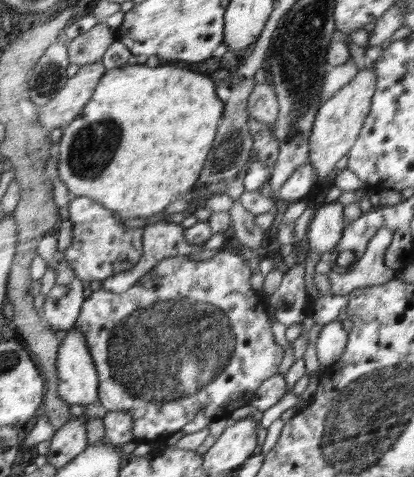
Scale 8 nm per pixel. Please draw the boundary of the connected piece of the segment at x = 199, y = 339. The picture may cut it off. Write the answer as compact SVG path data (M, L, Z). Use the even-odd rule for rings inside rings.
M220 250L209 254L209 257L202 261L191 260L188 255L171 256L158 262L150 272L147 272L125 292L109 292L103 287L92 292L91 296L82 304L80 317L76 319L75 325L81 329L85 336L90 356L92 356L97 370L100 404L108 411L126 411L132 415L134 439L131 446L139 445L141 441L148 442L152 454L162 454L168 448L167 441L170 435L188 424L198 414L200 408L204 408L202 410L204 416L211 420L216 417L227 417L248 405L250 394L254 398L257 388L266 379L278 374L278 364L284 356L284 350L272 338L270 318L258 314L258 310L262 310L264 306L266 306L266 300L250 288L250 270L242 260L242 253L232 254L232 250Z

